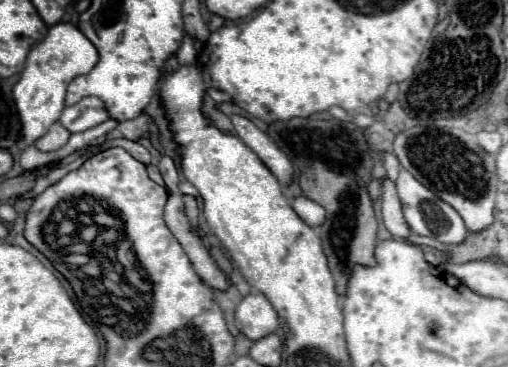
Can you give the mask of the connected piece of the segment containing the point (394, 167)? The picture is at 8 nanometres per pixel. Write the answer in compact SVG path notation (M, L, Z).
M383 154L383 166L387 170L387 178L391 182L395 182L397 180L397 174L401 170L401 164L397 162L397 156L395 154Z

